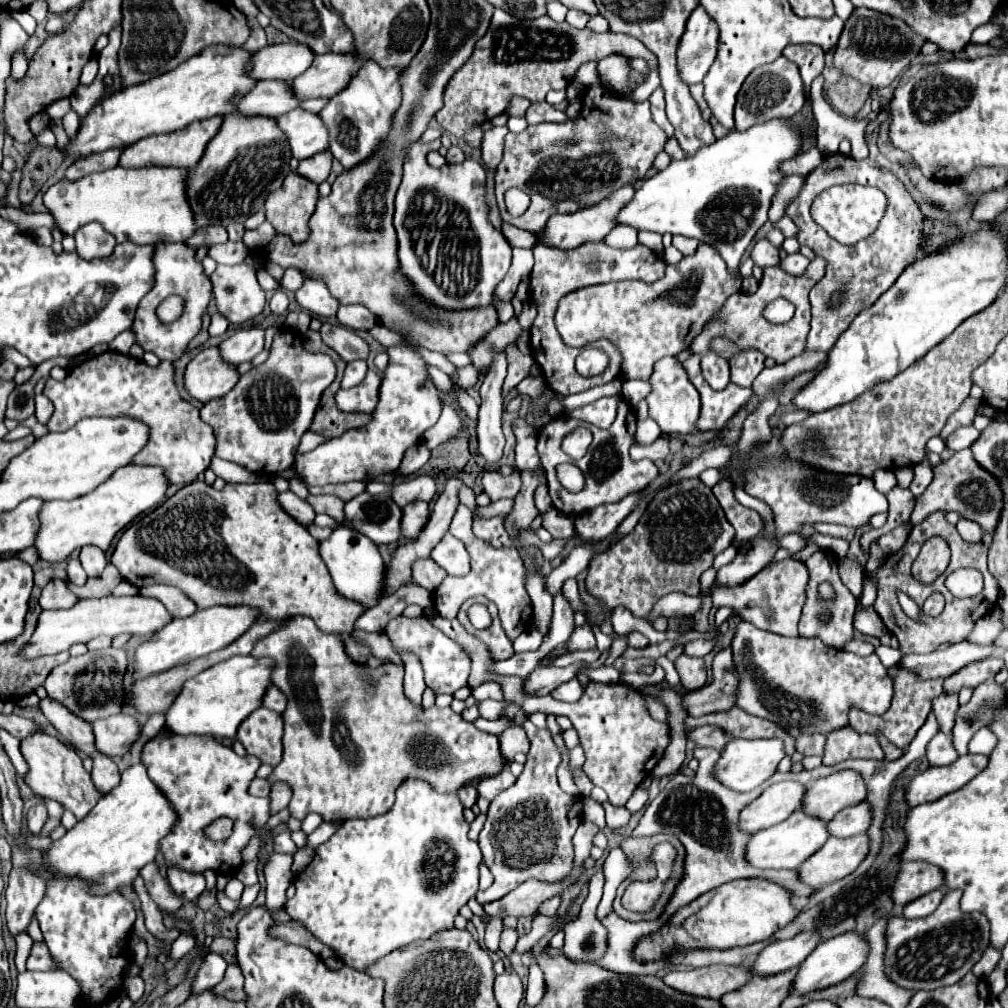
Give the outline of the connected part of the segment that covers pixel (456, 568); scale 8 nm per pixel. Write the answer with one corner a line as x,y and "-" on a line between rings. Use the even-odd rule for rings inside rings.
449,532
433,548
431,558
451,576
465,576
469,572
469,554
465,550
465,544
453,538

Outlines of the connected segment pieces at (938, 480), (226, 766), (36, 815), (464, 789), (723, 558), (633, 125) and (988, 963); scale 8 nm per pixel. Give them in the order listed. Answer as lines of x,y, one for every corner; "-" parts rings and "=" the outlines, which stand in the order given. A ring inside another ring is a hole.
965,448
961,452
955,452
949,460
941,462
935,466
935,476
929,488
917,498
915,510
911,514
911,524
915,526
917,522
923,522
929,514
943,510
943,512
959,512
961,518
977,522
985,532
993,534
997,528
997,520
1001,520
1001,506
1003,506
1003,494
997,478
993,474
981,470
977,466
977,460
973,458
971,448
=
175,734
155,736
145,742
141,762
145,764
153,784
157,784
177,814
173,830
161,840
159,846
167,868
175,864
179,870
189,870
195,874
203,874
205,870
233,874
243,864
241,852
249,846
251,838
257,836
257,830
261,830
271,818
269,798
257,798
247,792
261,762
251,754
237,756
229,746
223,746
211,734
189,738
-
221,816
231,818
235,826
231,838
225,842
215,842
205,836
205,828
=
43,806
29,808
29,812
27,812
27,830
33,832
33,834
39,834
41,826
45,826
47,818
49,818
49,814
47,814
47,810
=
465,784
457,790
457,796
464,808
471,808
476,803
479,794
475,787
=
731,544
725,552
721,552
715,560
713,560
713,568
715,570
719,570
721,566
725,566
725,564
729,564
729,562
733,562
733,558
737,556
737,546
735,544
=
595,84
585,92
583,110
575,120
565,124
537,124
529,126
521,134
509,132
505,136
503,158
495,172
495,196
501,218
517,228
539,232
555,212
577,212
597,204
601,196
601,144
595,136
601,130
601,124
605,124
605,128
609,126
617,136
623,136
609,152
609,158
613,160
611,178
615,186
641,180
653,166
655,156
663,150
667,134
653,122
649,102
623,102
617,100
603,84
-
509,188
525,190
533,198
529,210
517,218
507,212
503,202
503,194
=
987,946
981,960
973,966
973,974
977,974
977,978
985,980
995,970
999,960
1001,960
1001,950
993,950
991,946

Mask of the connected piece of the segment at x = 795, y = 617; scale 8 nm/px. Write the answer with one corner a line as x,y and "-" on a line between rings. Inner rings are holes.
781,560
771,568
761,570
749,582
737,588
717,588
713,590
713,606
729,606
735,610
741,620
755,624
761,630
775,632
781,636
797,636
797,622
801,616
801,608
805,604
805,588
809,582
809,568
805,562
797,560
-
775,586
783,586
785,590
775,590

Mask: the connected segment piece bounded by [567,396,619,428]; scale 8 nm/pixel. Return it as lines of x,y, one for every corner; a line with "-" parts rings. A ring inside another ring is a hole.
611,396
611,398
601,398
593,404
587,404
587,406
581,406
573,412
567,412
567,416
571,418
579,418
591,426
599,426
599,428
609,428
615,420
615,414
617,414
617,402
619,402
619,396

